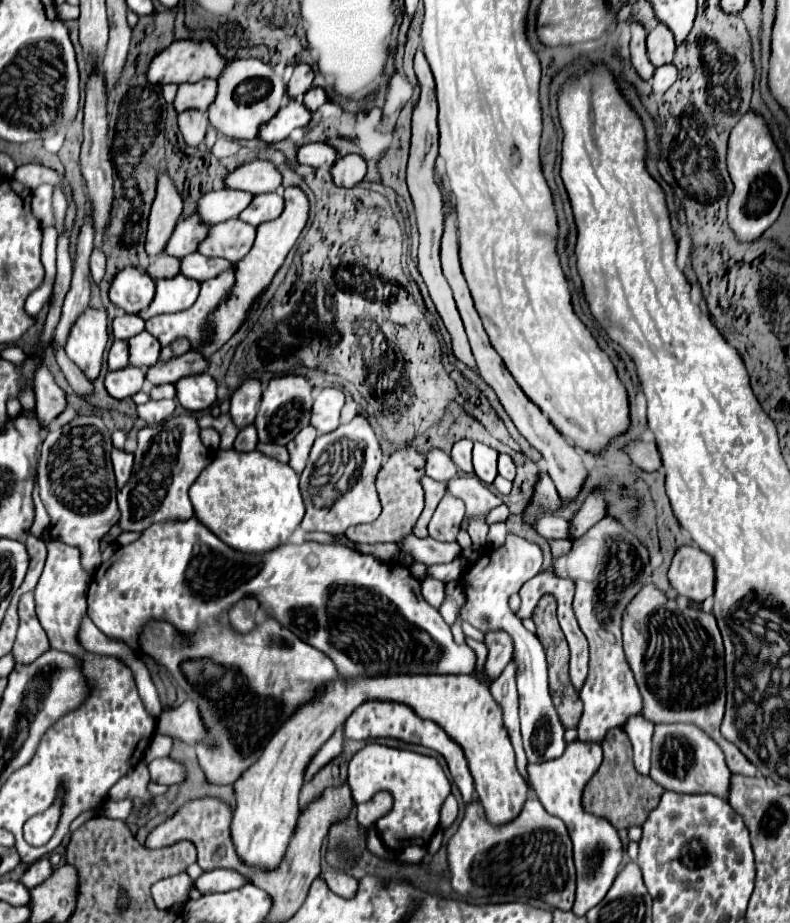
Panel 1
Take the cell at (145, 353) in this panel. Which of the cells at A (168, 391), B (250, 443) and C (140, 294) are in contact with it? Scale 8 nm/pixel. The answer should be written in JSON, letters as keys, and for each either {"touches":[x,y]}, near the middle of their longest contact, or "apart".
{"A":"apart","B":"apart","C":"apart"}

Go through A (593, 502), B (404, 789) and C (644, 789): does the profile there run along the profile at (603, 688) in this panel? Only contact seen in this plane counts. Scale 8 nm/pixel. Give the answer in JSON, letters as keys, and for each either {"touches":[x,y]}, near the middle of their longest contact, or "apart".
{"A":{"touches":[589,528]},"B":"apart","C":{"touches":[615,728]}}

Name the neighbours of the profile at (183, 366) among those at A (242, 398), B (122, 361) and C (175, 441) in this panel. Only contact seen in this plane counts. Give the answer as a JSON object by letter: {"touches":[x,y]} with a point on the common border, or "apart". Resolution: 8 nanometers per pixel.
{"A":"apart","B":"apart","C":"apart"}

